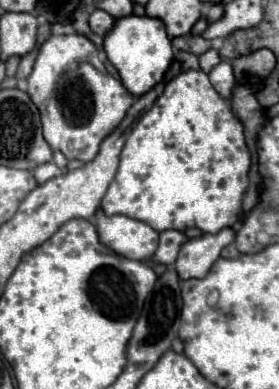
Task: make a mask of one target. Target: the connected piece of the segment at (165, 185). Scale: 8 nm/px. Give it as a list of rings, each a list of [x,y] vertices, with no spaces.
[[[184,70],[166,84],[154,106],[136,122],[120,154],[120,166],[108,192],[100,202],[106,216],[124,214],[150,224],[154,230],[188,230],[198,228],[206,234],[218,234],[238,220],[242,198],[248,188],[250,152],[246,146],[244,126],[214,90],[202,70]]]

